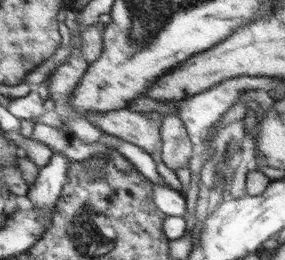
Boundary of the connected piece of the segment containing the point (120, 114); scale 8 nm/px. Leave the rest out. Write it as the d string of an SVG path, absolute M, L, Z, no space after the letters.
M125 108L87 113L86 119L106 134L130 142L156 158L162 151L160 122L163 115L159 113L137 113Z

